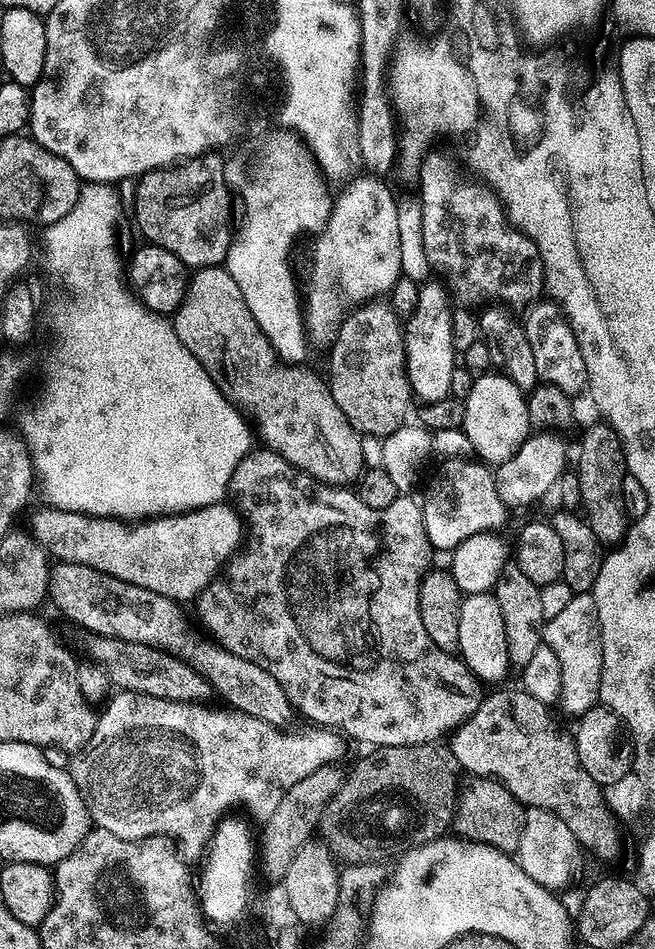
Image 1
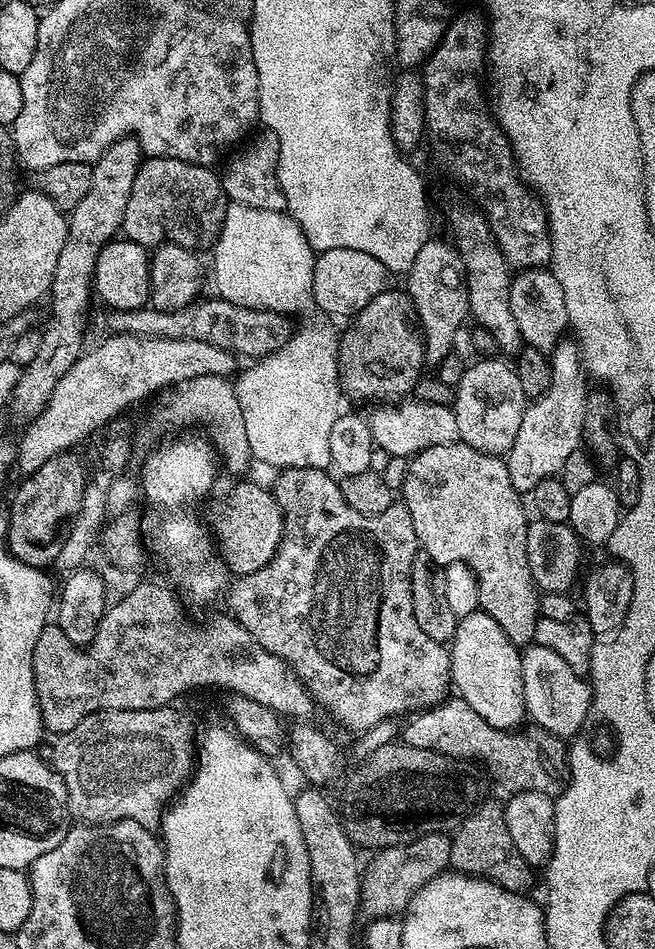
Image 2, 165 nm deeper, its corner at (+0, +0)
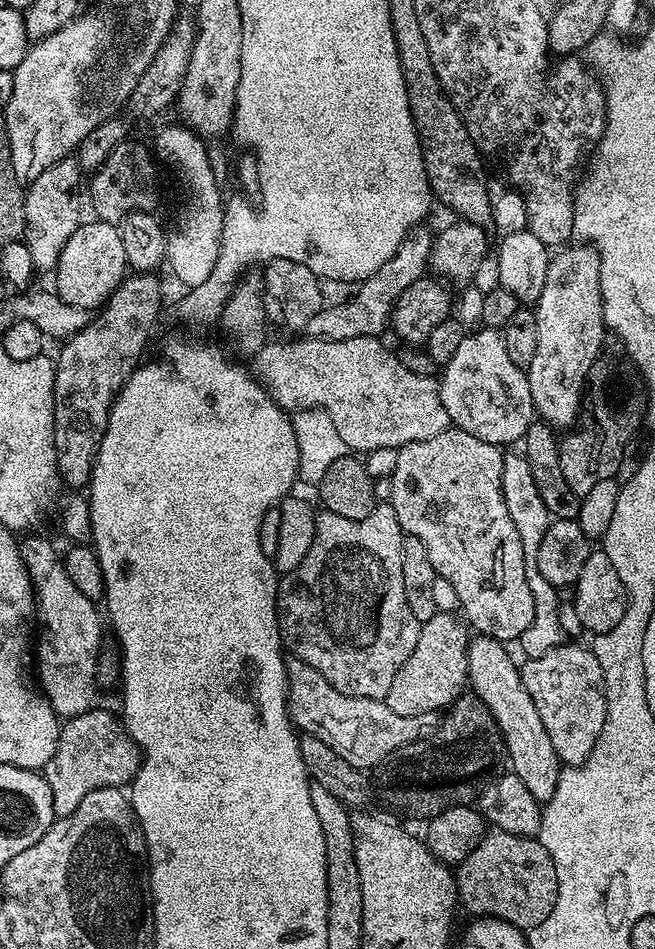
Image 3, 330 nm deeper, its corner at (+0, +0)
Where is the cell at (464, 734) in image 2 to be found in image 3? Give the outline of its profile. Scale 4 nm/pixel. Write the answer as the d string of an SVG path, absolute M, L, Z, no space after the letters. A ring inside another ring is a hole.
M289 659L287 666L288 714L293 725L303 735L322 738L322 742L326 742L334 754L342 754L342 758L346 758L346 762L355 768L375 769L389 754L421 739L426 730L435 728L438 723L437 713L434 712L417 716L394 714L383 700L342 694L342 690L330 686L330 682L326 682L326 678L322 678L314 666L301 660Z

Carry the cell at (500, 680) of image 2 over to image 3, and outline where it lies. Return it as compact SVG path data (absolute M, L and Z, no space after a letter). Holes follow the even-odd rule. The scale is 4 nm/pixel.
M477 635L468 645L468 684L498 722L504 735L506 760L512 763L511 775L522 778L526 790L530 790L536 800L546 802L554 794L554 786L558 786L562 765L558 754L554 754L546 726L542 726L542 718L538 718L534 698L530 698L522 682L517 661L512 661L504 648L507 647L499 640Z

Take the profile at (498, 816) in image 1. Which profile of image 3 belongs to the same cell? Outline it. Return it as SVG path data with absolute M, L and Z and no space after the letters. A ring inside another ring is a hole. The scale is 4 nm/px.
M493 827L491 830L485 831L482 842L478 842L478 846L474 846L474 850L470 850L470 854L458 865L454 872L456 878L456 895L459 903L471 915L476 918L493 916L495 920L505 920L510 922L515 928L521 930L531 930L535 924L540 924L550 914L550 910L554 910L554 902L558 898L558 870L554 870L554 858L550 858L550 854L546 850L546 846L540 844L539 839L531 836L519 836L518 834L510 834L506 830Z

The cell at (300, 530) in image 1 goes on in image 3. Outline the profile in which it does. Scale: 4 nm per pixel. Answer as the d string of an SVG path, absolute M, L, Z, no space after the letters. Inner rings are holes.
M377 503L375 510L366 514L366 518L355 520L354 518L342 518L342 514L334 514L327 510L317 511L316 514L316 533L314 542L310 546L310 554L302 558L302 562L293 572L287 573L279 581L276 594L276 613L280 615L280 639L284 642L284 647L295 659L306 662L330 682L342 694L347 696L365 696L371 700L383 700L390 690L390 682L394 682L394 674L410 658L410 650L414 650L414 645L418 642L418 634L422 621L414 618L410 614L410 606L406 602L406 586L402 586L402 546L404 545L405 531L398 522L398 514L394 514L391 503Z

